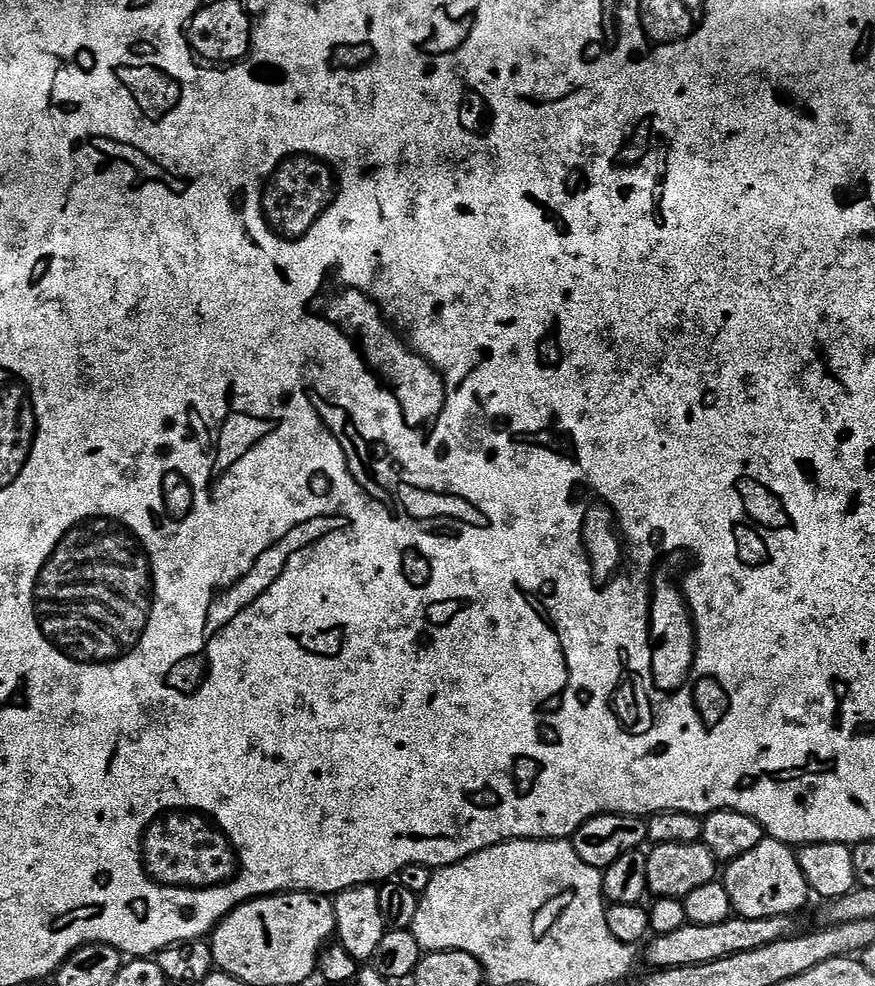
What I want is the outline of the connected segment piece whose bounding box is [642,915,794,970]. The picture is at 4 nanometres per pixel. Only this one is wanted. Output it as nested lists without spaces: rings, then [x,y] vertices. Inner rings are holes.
[[[733,915],[718,926],[698,926],[685,923],[678,930],[662,933],[647,941],[648,949],[642,956],[648,959],[648,968],[659,970],[674,966],[698,966],[702,962],[714,962],[730,954],[746,954],[746,950],[762,950],[770,942],[778,942],[793,931],[792,916],[771,916],[770,918],[746,918]]]

